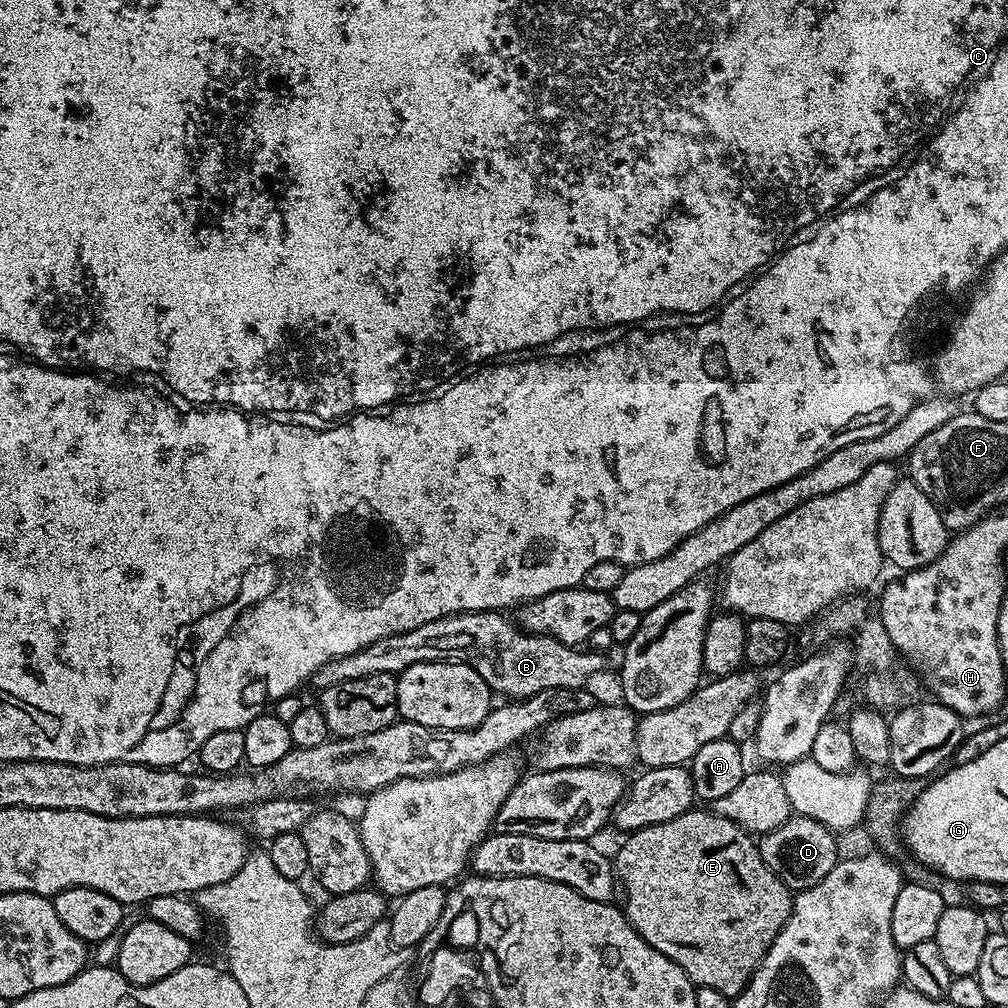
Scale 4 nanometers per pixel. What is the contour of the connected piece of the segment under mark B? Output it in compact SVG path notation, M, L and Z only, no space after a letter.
M459 612L457 616L443 616L434 622L426 622L426 626L414 626L414 630L406 630L402 634L390 634L386 638L378 638L378 642L370 642L362 650L337 660L326 662L312 677L311 687L323 690L330 686L338 686L338 682L350 682L350 678L370 678L370 674L390 674L399 676L402 670L414 666L418 662L438 662L448 660L452 664L465 664L478 674L492 687L493 693L504 698L523 698L533 696L542 690L551 688L583 689L591 676L596 676L604 668L605 657L591 650L581 650L579 647L563 644L553 636L539 636L526 632L519 623L507 620L507 615L500 612Z

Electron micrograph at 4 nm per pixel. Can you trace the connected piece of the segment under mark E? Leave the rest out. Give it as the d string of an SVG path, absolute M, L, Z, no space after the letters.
M714 810L696 811L683 812L665 824L639 828L625 839L628 841L616 856L614 852L622 896L624 892L622 911L637 934L675 962L693 985L735 998L748 985L760 959L788 921L794 896L762 862L757 841L749 833Z

